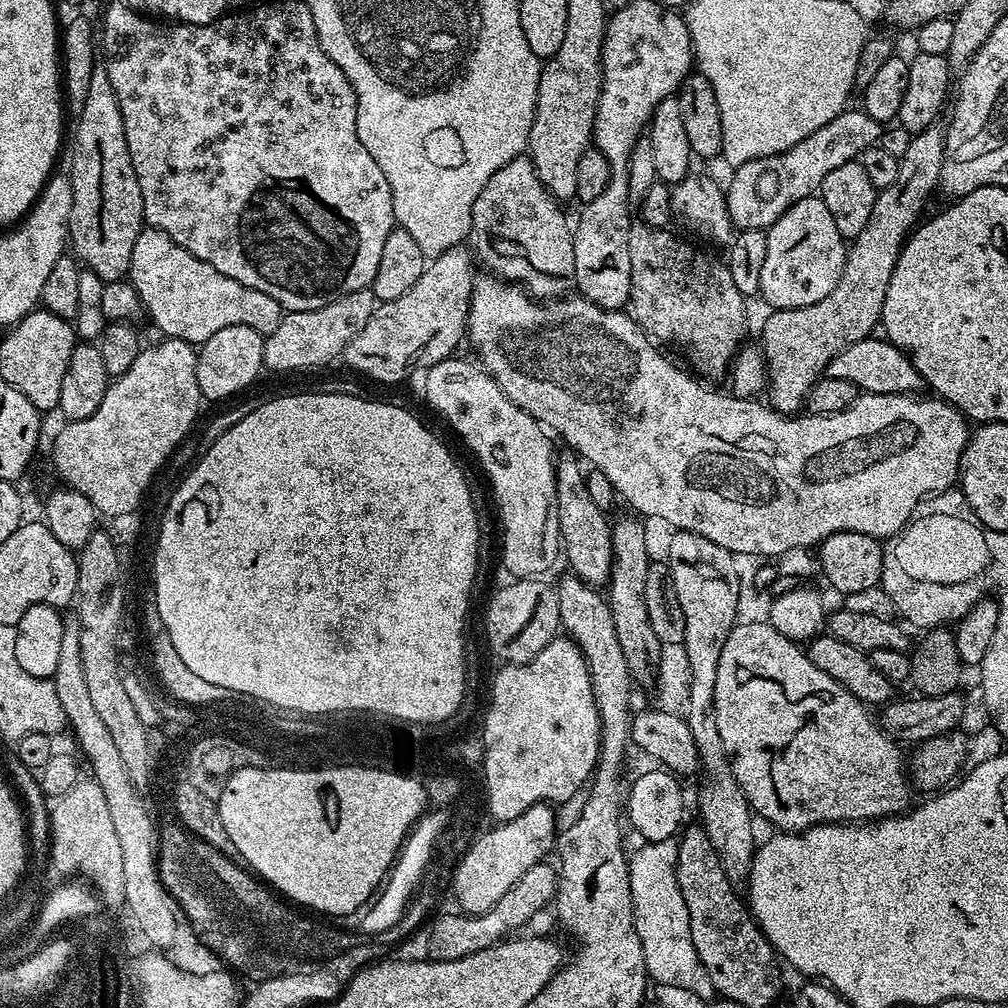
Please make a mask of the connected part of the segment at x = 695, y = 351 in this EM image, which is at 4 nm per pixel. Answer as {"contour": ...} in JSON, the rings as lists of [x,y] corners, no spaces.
{"contour":[[[643,222],[633,223],[628,241],[632,275],[630,312],[636,323],[653,341],[665,340],[681,348],[701,377],[720,376],[723,372],[725,375],[742,347],[746,304],[746,298],[730,278],[727,263],[699,252],[668,228],[651,228]]]}

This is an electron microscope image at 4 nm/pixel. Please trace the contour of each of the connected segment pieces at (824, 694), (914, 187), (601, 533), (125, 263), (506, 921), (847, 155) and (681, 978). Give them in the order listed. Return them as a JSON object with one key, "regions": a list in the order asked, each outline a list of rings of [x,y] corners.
{"regions":[[[[770,623],[756,625],[737,624],[722,646],[722,658],[718,658],[716,678],[716,721],[718,734],[722,734],[722,746],[728,755],[728,763],[740,783],[740,789],[748,799],[748,806],[757,817],[769,820],[773,829],[781,832],[799,832],[812,827],[813,824],[843,824],[845,822],[867,822],[882,820],[885,816],[897,815],[909,807],[908,788],[910,780],[906,775],[906,756],[903,756],[901,745],[885,734],[877,717],[871,716],[869,705],[864,704],[850,690],[846,690],[830,674],[825,674],[810,662],[807,651],[797,641],[786,638],[774,630]]],[[[935,124],[924,131],[915,133],[902,158],[898,160],[897,177],[890,186],[877,193],[870,221],[858,235],[851,239],[845,251],[842,277],[838,280],[838,285],[834,286],[834,290],[813,306],[775,309],[768,314],[770,316],[762,326],[760,349],[766,365],[766,400],[776,411],[785,414],[799,413],[805,407],[808,391],[816,385],[829,362],[842,350],[852,346],[854,342],[867,339],[873,333],[871,331],[875,326],[877,329],[881,321],[880,316],[885,302],[886,287],[890,282],[890,274],[893,273],[893,268],[897,264],[897,258],[900,256],[904,242],[919,223],[920,214],[932,190],[934,192],[939,185],[944,150],[944,128],[941,125]]],[[[575,455],[559,457],[556,460],[556,506],[554,520],[562,537],[562,556],[568,559],[571,575],[585,580],[593,586],[607,585],[611,578],[612,524],[607,520],[605,509],[594,506],[594,498],[586,490],[585,469]]],[[[98,62],[94,66],[90,74],[90,87],[86,90],[86,102],[75,119],[70,171],[72,205],[68,219],[70,248],[75,259],[87,271],[98,274],[98,278],[106,282],[123,280],[128,276],[134,242],[138,242],[138,234],[146,221],[142,190],[126,146],[122,110],[103,63]]],[[[548,862],[530,866],[526,874],[502,898],[498,898],[495,908],[483,912],[481,916],[459,914],[460,916],[440,916],[432,928],[432,937],[428,940],[427,955],[434,960],[457,960],[466,958],[478,950],[486,950],[499,944],[501,940],[511,937],[527,920],[532,920],[544,907],[553,903],[556,895],[558,872]]],[[[845,110],[838,114],[826,126],[814,130],[810,138],[798,142],[785,152],[779,152],[766,158],[754,158],[744,164],[735,165],[732,181],[726,184],[725,204],[729,218],[737,229],[758,228],[767,230],[772,227],[778,217],[794,202],[819,193],[820,183],[830,174],[830,170],[838,170],[838,166],[846,166],[846,162],[856,160],[867,148],[879,145],[882,125],[870,118],[863,110]]],[[[675,839],[653,840],[639,845],[636,853],[631,853],[628,861],[630,874],[630,894],[632,895],[632,913],[636,919],[636,933],[642,942],[642,954],[646,958],[646,970],[656,984],[666,986],[682,986],[682,990],[694,990],[698,998],[711,1001],[714,989],[702,962],[698,958],[698,950],[694,950],[694,942],[690,938],[690,910],[686,906],[686,898],[682,898],[682,890],[676,877],[678,862],[678,844]]]]}

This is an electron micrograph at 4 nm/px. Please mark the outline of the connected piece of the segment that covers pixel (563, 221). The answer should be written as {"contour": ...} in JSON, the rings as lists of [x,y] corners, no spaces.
{"contour":[[[531,159],[506,162],[482,186],[482,194],[472,207],[471,235],[474,240],[476,236],[474,252],[479,263],[481,260],[489,273],[523,286],[536,298],[560,298],[571,293],[576,283],[574,228],[559,207],[563,208],[538,178]]]}

